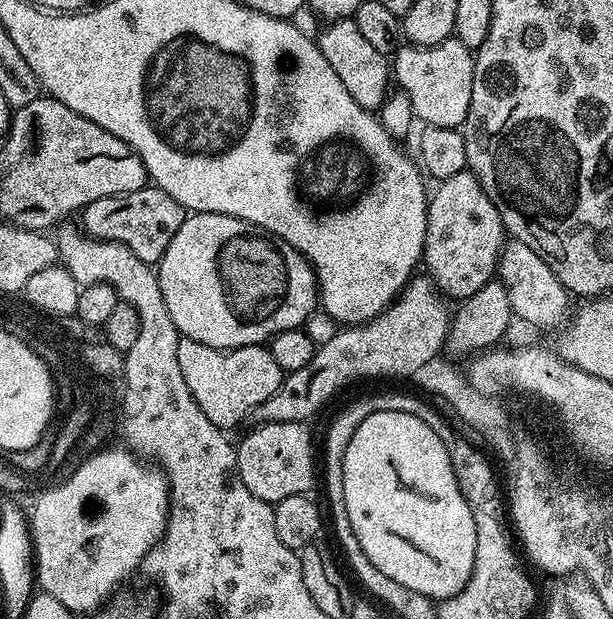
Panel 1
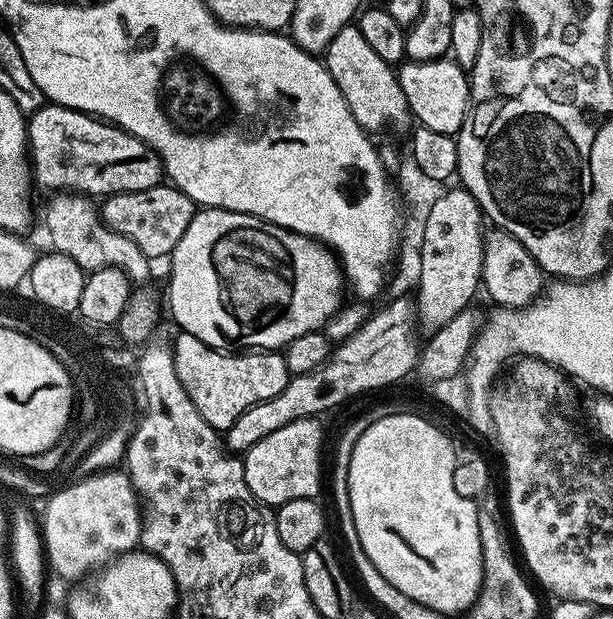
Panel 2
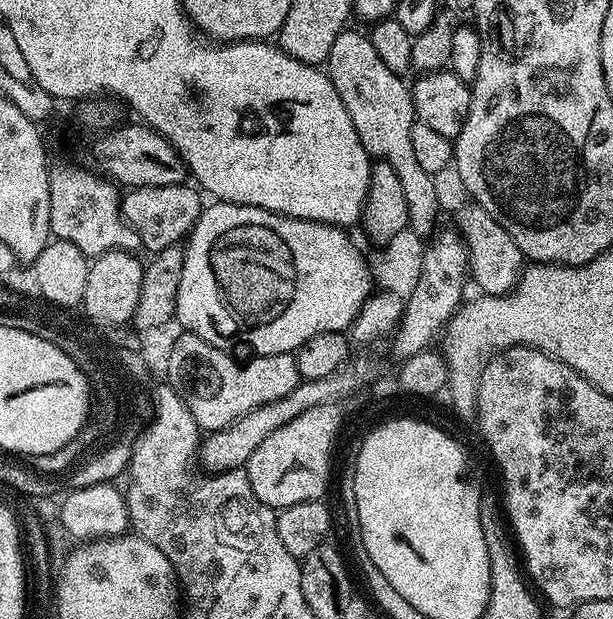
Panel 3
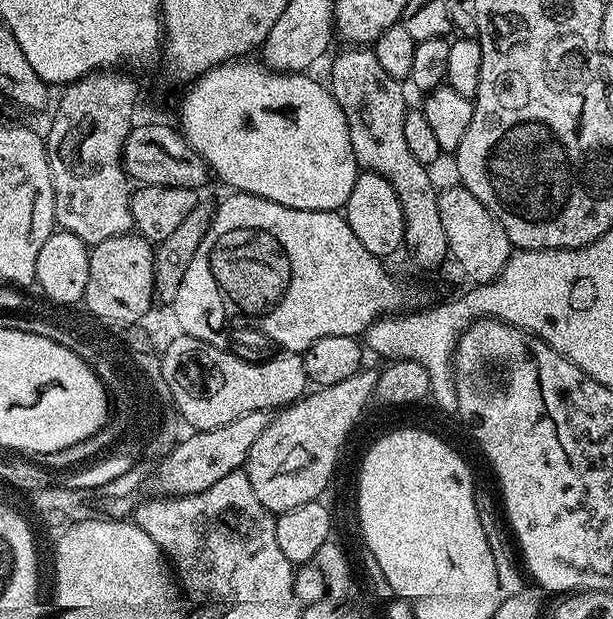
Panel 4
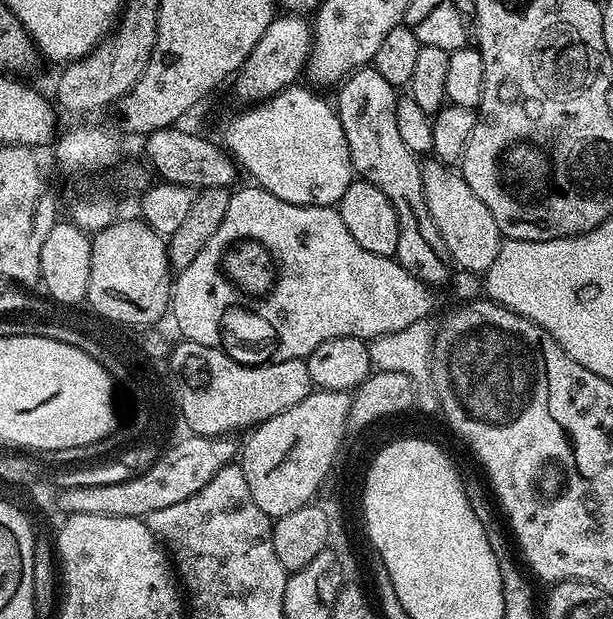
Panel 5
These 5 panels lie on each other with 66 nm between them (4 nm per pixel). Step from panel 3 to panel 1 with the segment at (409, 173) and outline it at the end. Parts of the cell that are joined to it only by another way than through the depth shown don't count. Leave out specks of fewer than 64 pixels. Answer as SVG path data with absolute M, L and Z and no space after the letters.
M355 19L334 20L327 27L328 29L318 36L322 58L326 58L326 62L330 62L331 68L334 69L334 74L342 78L342 86L350 90L350 98L354 98L358 106L369 110L379 109L384 103L384 97L390 91L390 85L388 85L388 80L390 84L389 57L374 50L374 46L366 42L366 37L358 30Z

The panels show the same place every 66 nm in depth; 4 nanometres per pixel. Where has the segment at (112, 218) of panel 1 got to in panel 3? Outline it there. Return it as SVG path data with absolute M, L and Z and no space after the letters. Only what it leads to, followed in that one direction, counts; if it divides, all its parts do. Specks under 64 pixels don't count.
M188 182L170 186L130 188L123 193L120 213L134 230L134 234L138 234L141 245L145 249L148 247L149 253L155 254L166 250L166 246L180 244L191 232L202 211L199 195L201 196L201 193Z

